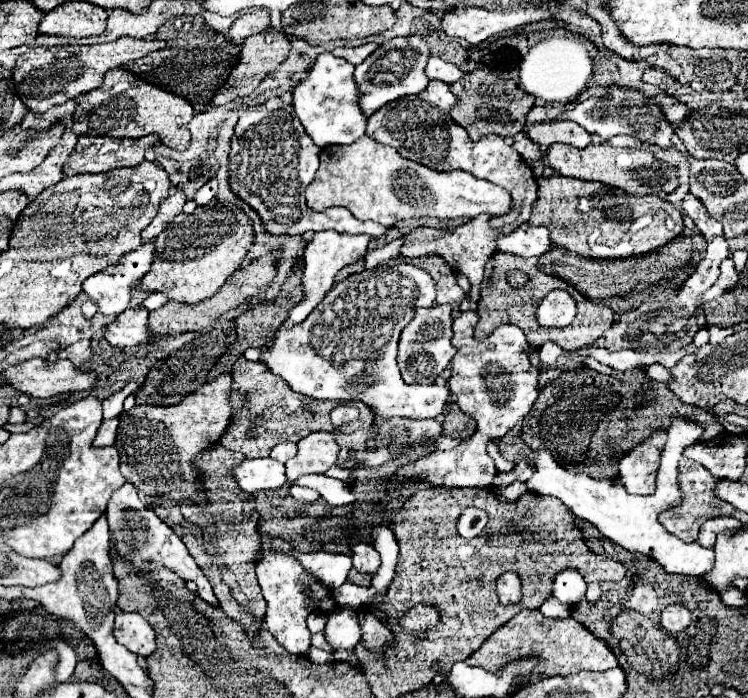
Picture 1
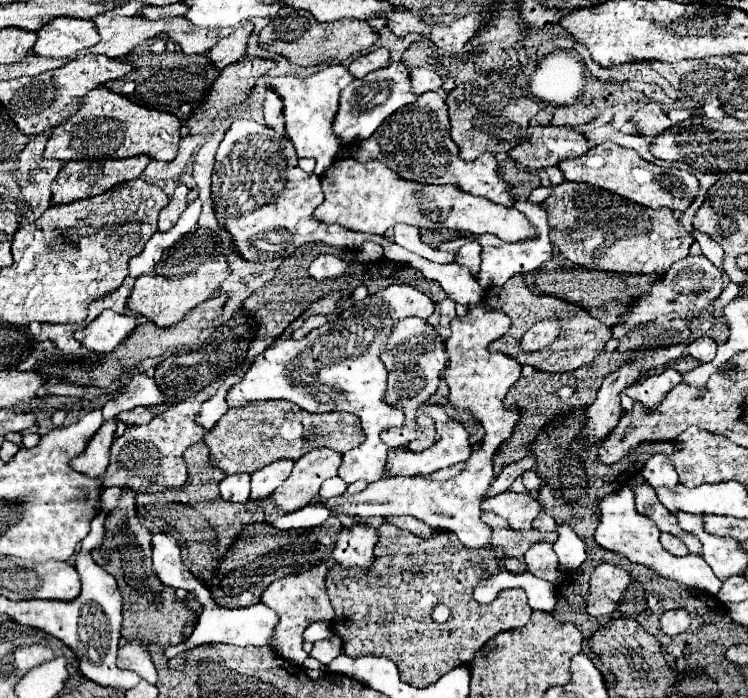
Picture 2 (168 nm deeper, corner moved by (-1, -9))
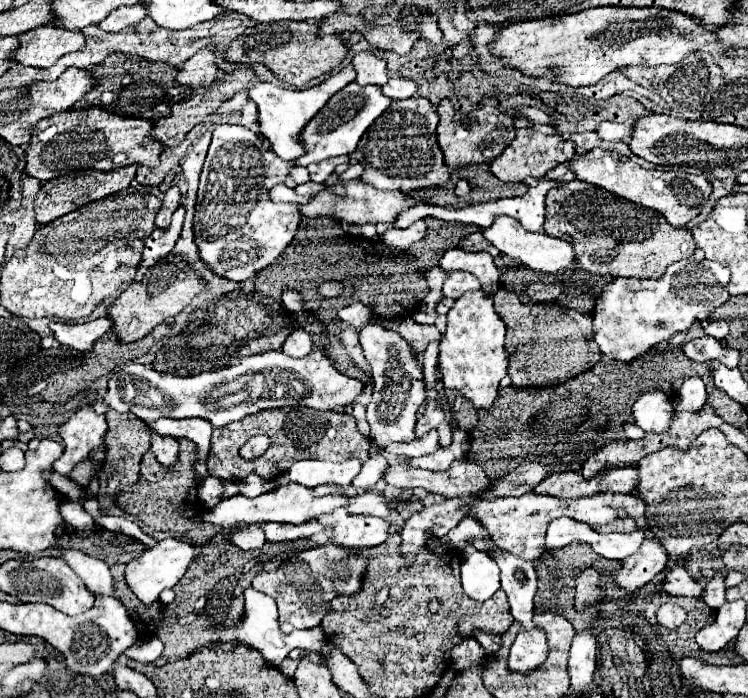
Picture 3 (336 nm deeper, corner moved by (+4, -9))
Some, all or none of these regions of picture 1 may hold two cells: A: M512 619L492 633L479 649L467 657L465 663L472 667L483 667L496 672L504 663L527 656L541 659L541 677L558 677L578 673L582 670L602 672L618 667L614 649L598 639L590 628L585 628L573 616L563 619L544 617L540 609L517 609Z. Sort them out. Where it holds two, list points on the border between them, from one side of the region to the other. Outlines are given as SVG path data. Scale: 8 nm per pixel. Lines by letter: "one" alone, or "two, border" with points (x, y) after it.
A: one

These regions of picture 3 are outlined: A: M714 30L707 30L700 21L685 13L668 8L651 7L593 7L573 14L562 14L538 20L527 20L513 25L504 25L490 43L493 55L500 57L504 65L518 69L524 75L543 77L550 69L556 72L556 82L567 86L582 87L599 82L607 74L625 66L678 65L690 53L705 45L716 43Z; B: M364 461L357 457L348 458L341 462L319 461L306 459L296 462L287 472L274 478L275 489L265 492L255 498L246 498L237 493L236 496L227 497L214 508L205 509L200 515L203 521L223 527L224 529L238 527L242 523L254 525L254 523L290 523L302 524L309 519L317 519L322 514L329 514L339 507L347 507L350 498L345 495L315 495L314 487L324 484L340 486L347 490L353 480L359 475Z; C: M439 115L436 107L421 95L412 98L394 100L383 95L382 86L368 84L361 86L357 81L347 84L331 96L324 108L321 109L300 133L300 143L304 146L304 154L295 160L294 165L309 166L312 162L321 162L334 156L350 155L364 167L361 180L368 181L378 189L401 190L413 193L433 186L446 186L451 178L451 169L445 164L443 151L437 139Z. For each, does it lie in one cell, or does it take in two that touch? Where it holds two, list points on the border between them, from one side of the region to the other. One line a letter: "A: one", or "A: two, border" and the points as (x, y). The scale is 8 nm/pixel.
A: one
B: two, border (313, 487), (293, 480), (278, 485), (275, 488)
C: two, border (394, 101), (364, 132), (350, 155)

